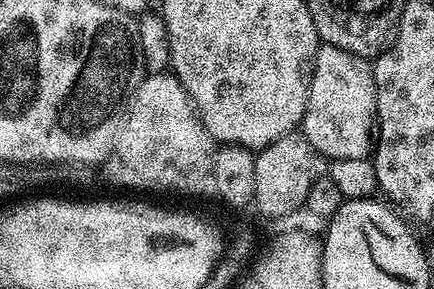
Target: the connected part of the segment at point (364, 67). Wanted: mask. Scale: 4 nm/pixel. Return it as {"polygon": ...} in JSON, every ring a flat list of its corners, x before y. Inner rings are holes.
{"polygon":[[321,45,312,67,302,133,325,160,369,158,374,147,376,90,372,63,360,55]]}

